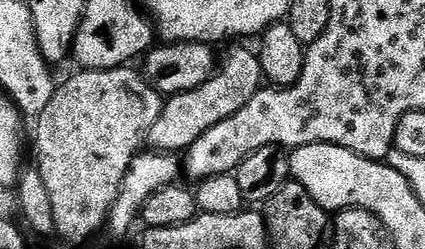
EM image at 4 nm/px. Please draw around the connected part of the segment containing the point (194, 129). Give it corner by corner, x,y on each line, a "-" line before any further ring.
236,44
219,59
216,72
198,88
190,92
171,95
165,101
158,120
154,120
154,128
150,128
147,145
153,151
162,154
187,152
198,139
210,132
214,124
222,124
238,112
238,108
246,108
252,97
262,88
265,81
260,67
260,59
255,49
247,50
247,45

